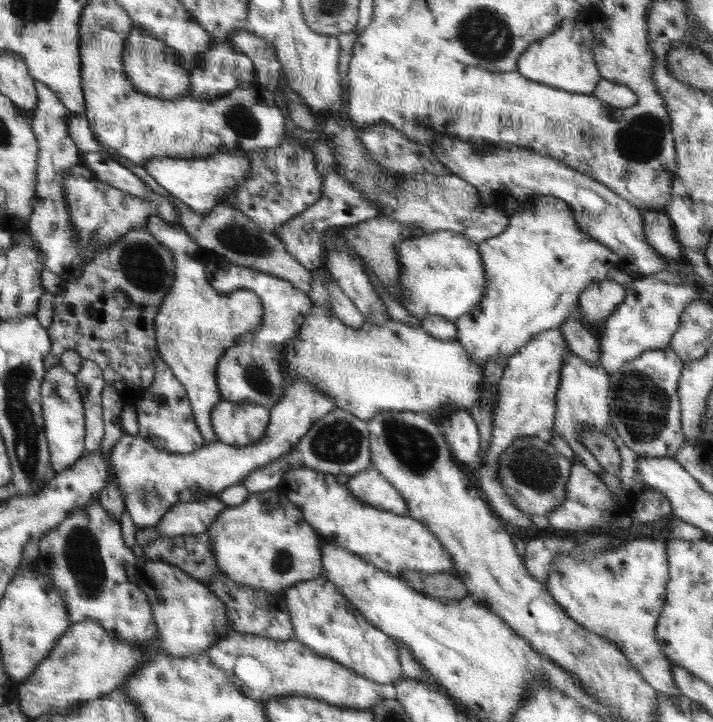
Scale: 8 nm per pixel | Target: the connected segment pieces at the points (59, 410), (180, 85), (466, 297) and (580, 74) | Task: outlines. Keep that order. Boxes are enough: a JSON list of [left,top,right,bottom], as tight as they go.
[[41,364,85,473],[124,30,190,100],[396,230,485,322],[517,7,603,94]]

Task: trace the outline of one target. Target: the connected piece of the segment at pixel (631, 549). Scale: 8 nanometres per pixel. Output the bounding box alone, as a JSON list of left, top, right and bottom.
[544,538,684,698]

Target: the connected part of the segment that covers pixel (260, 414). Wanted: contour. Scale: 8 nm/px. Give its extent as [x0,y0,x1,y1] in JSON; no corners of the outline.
[211,400,269,447]

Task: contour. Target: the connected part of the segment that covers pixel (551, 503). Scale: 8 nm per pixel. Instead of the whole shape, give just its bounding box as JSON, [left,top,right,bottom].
[498,435,571,515]

